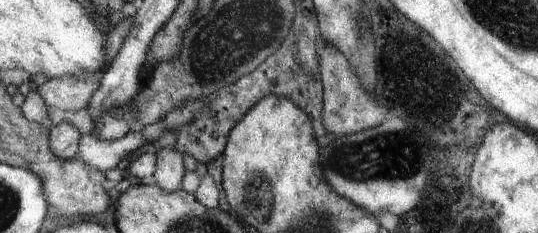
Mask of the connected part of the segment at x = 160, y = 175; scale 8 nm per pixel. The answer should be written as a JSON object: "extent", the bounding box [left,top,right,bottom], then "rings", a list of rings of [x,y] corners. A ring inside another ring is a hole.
{"extent":[151,146,185,192],"rings":[[[168,146],[158,149],[156,157],[158,166],[151,181],[167,192],[180,189],[185,172],[183,155],[178,150]]]}

